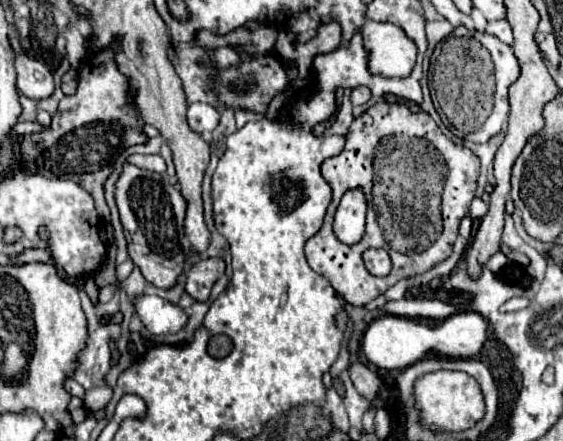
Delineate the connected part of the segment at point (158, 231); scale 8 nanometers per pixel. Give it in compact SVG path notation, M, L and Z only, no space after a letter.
M124 164L124 172L116 184L116 202L120 210L120 220L128 240L128 254L132 262L142 270L144 278L158 288L172 288L182 274L184 252L184 216L186 198L182 192L170 184L164 176L142 170L134 164Z

